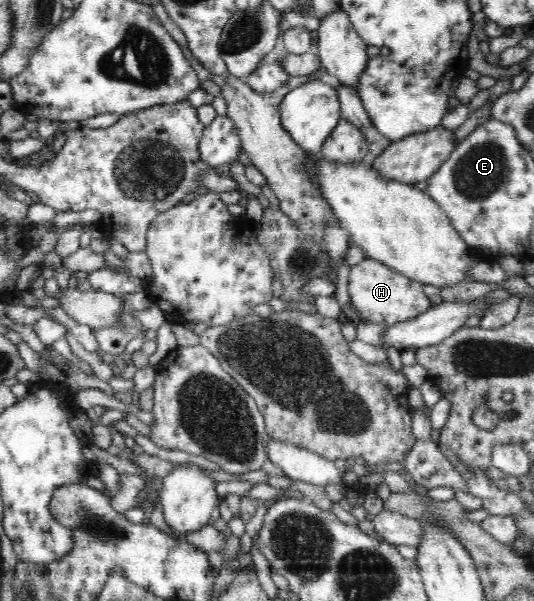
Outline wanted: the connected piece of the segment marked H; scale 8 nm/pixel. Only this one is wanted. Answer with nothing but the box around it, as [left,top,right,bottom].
[348,257,433,329]

